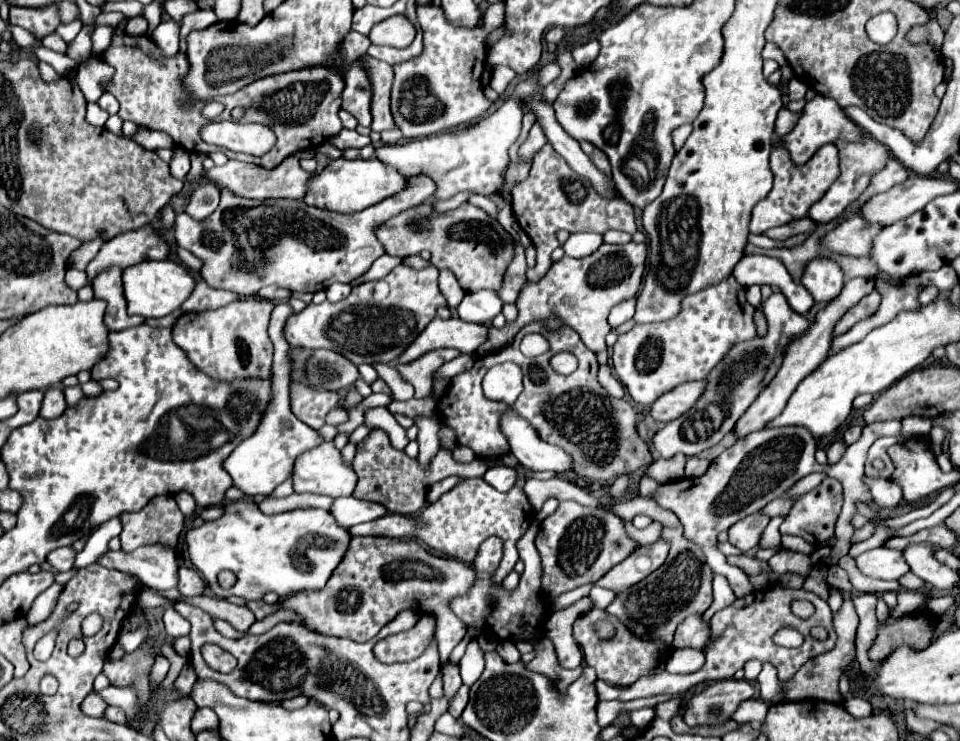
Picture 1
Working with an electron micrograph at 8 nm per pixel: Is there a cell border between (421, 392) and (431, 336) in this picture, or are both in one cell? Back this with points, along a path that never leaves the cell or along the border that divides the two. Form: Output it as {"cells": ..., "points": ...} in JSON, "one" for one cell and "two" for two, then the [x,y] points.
{"cells":"two","points":[[394,365],[399,364],[399,366],[402,366],[403,364],[413,363],[416,359],[422,358],[422,355],[443,348],[454,348],[463,354]]}

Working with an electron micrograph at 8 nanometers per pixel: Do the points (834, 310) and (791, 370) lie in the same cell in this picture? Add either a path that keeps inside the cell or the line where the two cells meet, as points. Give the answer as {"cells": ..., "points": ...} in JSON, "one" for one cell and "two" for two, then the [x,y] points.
{"cells":"one","points":[[809,342]]}

